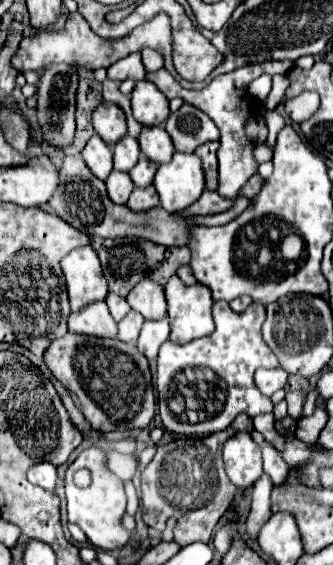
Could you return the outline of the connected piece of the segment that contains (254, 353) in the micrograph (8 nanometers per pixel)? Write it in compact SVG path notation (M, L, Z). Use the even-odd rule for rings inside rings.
M214 302L212 314L214 314L216 330L210 336L192 340L188 344L174 344L174 342L166 340L158 354L156 390L158 390L158 408L160 408L162 424L166 430L188 436L188 438L202 438L202 436L208 436L214 432L222 432L242 412L248 414L250 418L264 414L264 412L272 412L272 400L262 396L260 390L254 386L254 370L256 368L278 368L280 366L278 358L266 346L266 342L262 340L262 334L260 334L260 328L266 318L266 308L262 304L252 302L244 312L236 314L230 310L230 306L226 302ZM196 366L206 366L206 368L214 370L216 376L226 382L226 400L222 406L212 406L212 412L206 414L204 420L192 424L188 420L182 422L178 416L174 416L174 412L168 408L166 392L170 390L170 384L174 382L174 376L178 372L182 372L184 368L196 368Z

